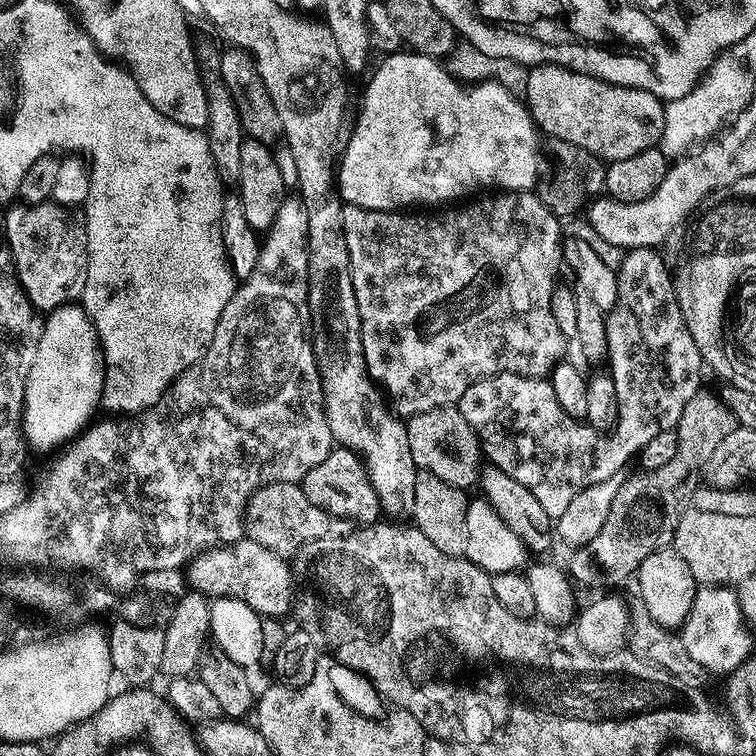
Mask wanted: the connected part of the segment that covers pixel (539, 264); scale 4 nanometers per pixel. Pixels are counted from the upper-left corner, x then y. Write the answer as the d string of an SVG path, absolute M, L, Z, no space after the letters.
M497 191L495 194L485 195L483 198L461 203L459 206L448 206L437 212L440 212L437 216L412 216L416 214L408 210L379 212L349 204L340 214L340 228L344 231L348 267L352 274L352 289L356 299L358 333L360 348L364 352L364 367L367 368L369 377L378 384L380 380L381 386L393 396L391 407L400 418L417 416L426 408L447 408L455 405L462 398L462 394L466 394L466 390L474 386L474 382L496 376L500 372L513 372L519 376L537 378L547 377L554 365L565 359L564 351L570 344L569 337L564 336L562 330L558 330L558 322L554 322L550 306L552 291L558 286L556 271L562 268L561 217L552 213L531 191L522 193Z

